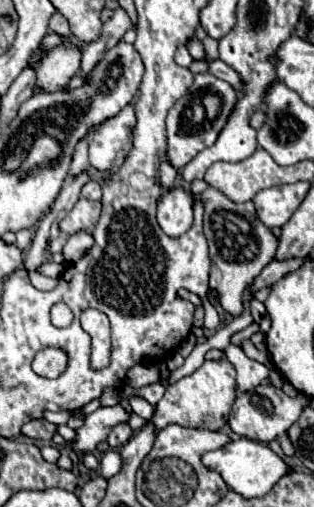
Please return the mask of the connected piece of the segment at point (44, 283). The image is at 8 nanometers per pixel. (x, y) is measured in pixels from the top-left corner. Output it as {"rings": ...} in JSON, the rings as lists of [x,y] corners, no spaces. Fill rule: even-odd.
{"rings":[[[31,271],[31,273],[29,273],[29,279],[31,279],[33,287],[37,287],[37,289],[41,289],[41,291],[51,291],[51,289],[55,289],[55,285],[57,285],[57,279],[39,275],[37,271]]]}

